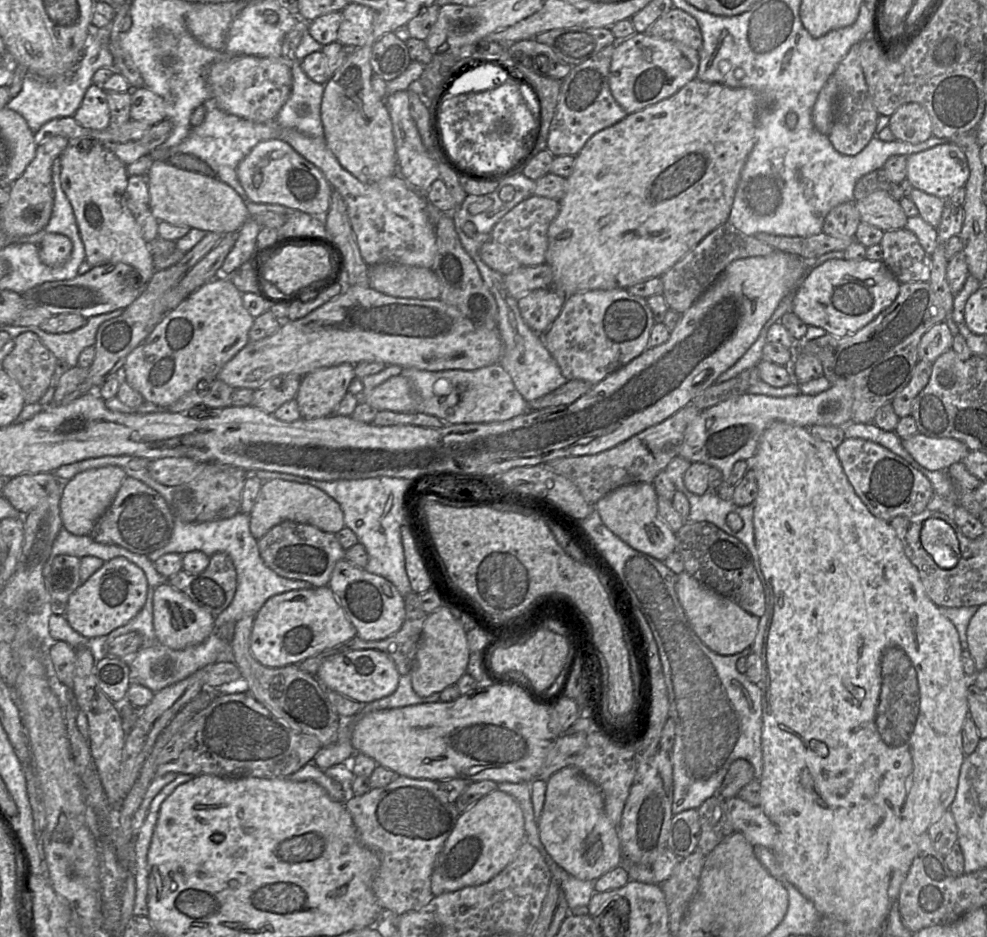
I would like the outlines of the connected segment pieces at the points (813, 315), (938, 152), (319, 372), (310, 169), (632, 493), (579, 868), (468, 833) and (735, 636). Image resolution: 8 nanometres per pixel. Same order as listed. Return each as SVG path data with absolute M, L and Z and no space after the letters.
M831 259L806 273L791 311L807 326L822 328L835 337L850 336L888 308L899 288L900 283L882 261Z
M953 143L939 144L907 156L906 179L914 189L946 200L957 189L965 186L969 167L963 151Z
M349 363L320 368L303 376L295 397L301 418L334 414L354 379L354 365Z
M279 138L259 142L239 163L237 176L252 202L279 204L317 217L330 208L332 187L323 173Z
M651 483L621 486L602 497L595 505L602 522L633 549L663 561L675 549L675 532L661 518L658 495Z
M573 765L560 769L546 781L538 830L555 863L580 880L596 880L622 863L618 829L606 815L602 790Z
M495 789L461 812L437 855L431 876L434 896L490 881L515 857L525 842L524 817L511 795Z
M685 570L677 574L675 591L692 629L710 650L720 655L734 655L751 646L758 630L759 617L746 612Z

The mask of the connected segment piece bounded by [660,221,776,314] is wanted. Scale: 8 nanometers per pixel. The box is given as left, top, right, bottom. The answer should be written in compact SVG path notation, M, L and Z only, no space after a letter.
M727 221L709 233L694 249L660 277L663 282L662 295L670 309L683 314L731 262L750 257L764 257L775 251L774 248L760 242L754 236L745 235Z

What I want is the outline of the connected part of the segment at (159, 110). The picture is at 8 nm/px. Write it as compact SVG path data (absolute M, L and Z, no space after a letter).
M142 87L131 91L130 119L151 126L166 119L165 102L149 89Z

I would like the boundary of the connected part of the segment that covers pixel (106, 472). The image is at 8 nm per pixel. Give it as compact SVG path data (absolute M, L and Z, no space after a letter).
M104 466L86 470L69 481L64 481L60 511L65 529L77 536L90 535L95 523L111 505L126 477L121 467Z

